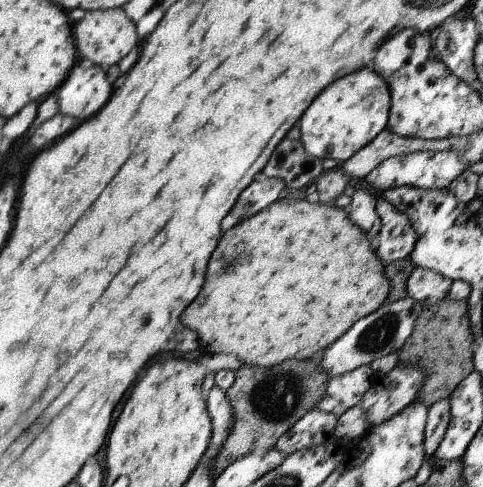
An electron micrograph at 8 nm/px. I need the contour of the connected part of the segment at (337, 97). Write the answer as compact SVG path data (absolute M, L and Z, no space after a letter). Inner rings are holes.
M359 71L335 81L299 121L301 143L305 151L319 159L333 159L339 166L357 155L370 144L389 124L391 94L386 82L376 73Z

